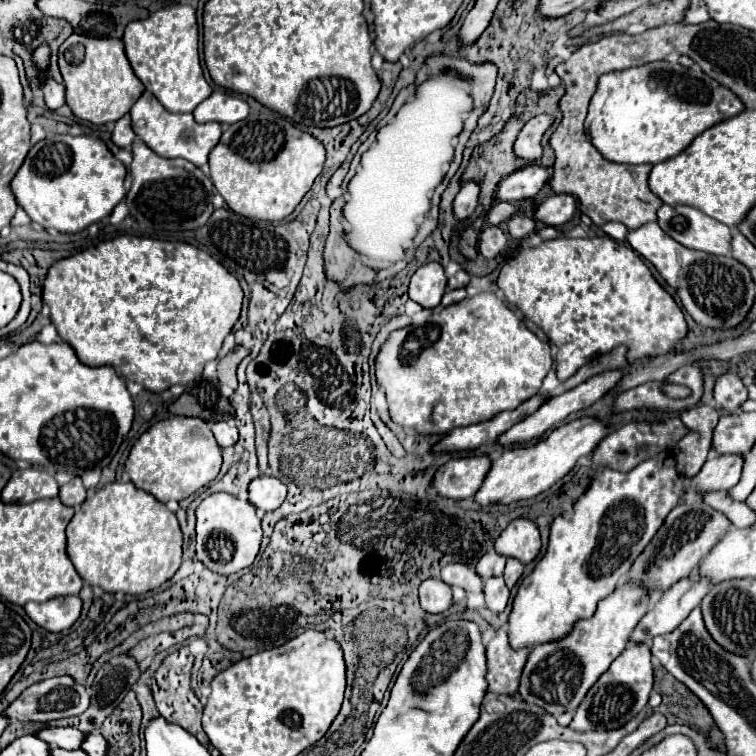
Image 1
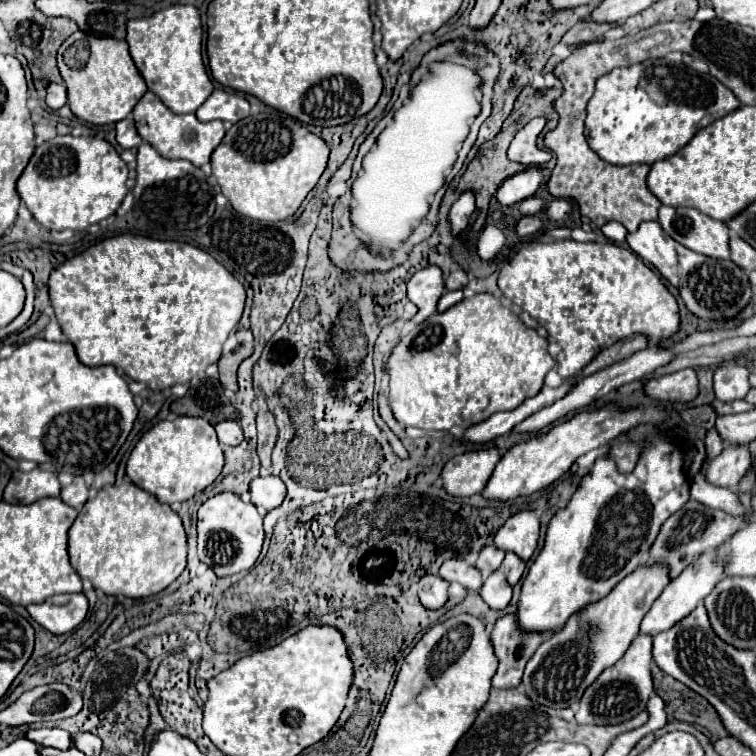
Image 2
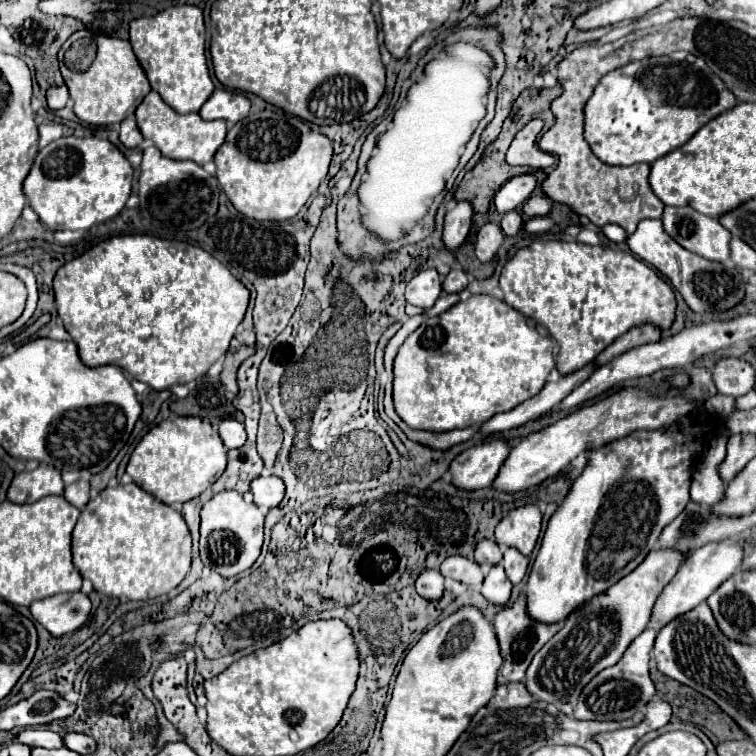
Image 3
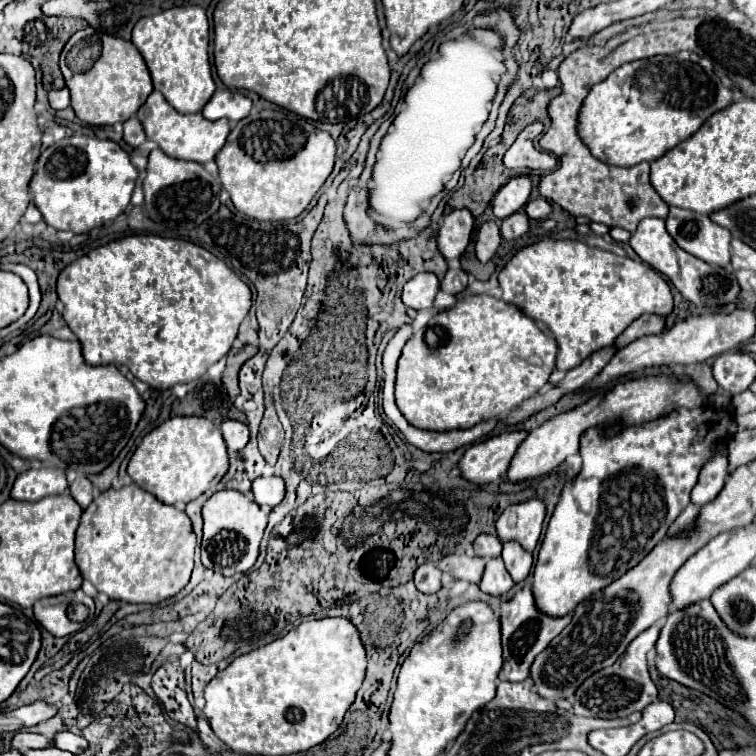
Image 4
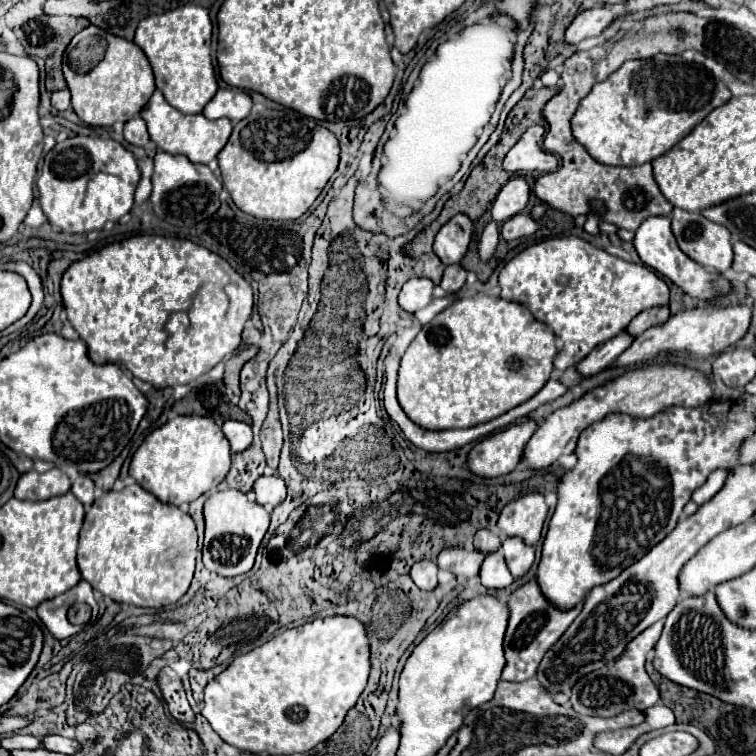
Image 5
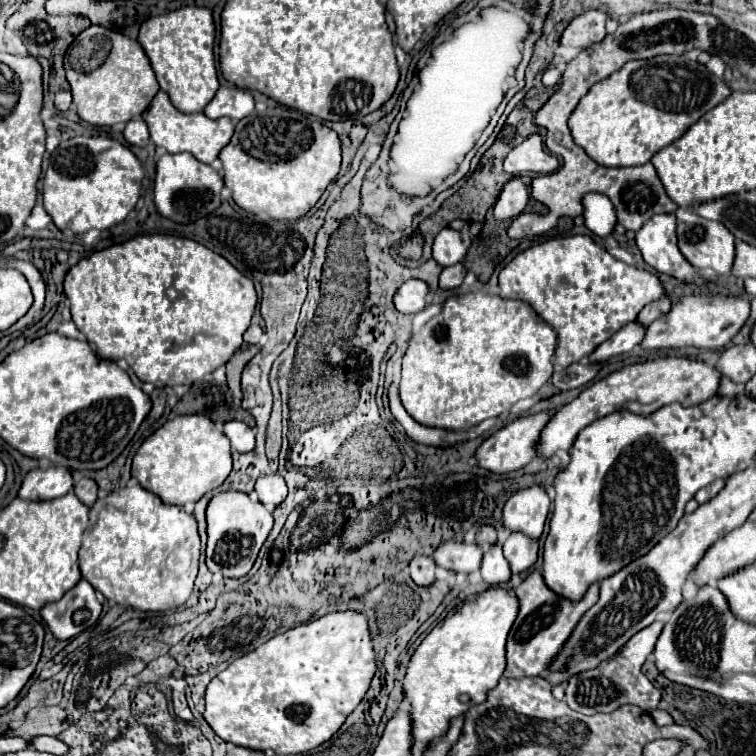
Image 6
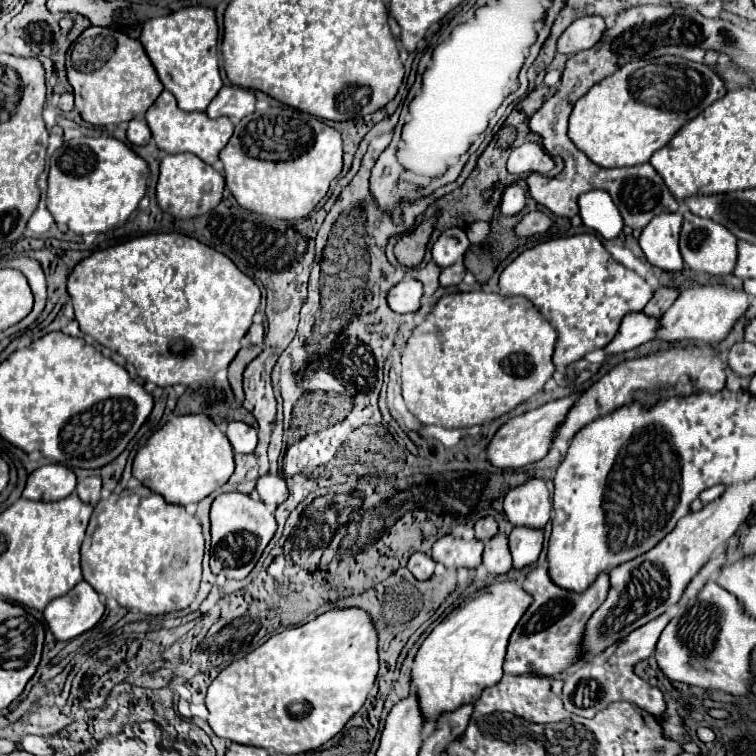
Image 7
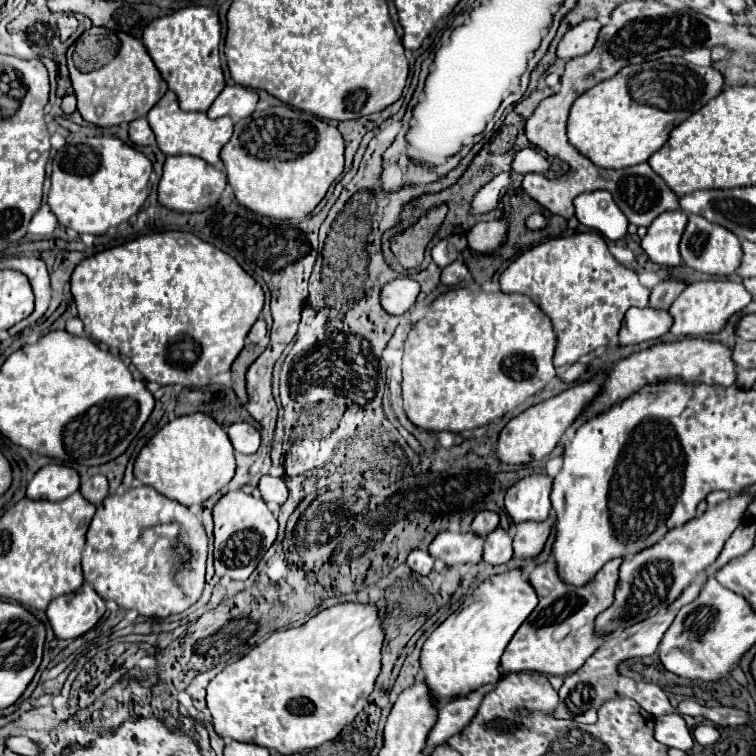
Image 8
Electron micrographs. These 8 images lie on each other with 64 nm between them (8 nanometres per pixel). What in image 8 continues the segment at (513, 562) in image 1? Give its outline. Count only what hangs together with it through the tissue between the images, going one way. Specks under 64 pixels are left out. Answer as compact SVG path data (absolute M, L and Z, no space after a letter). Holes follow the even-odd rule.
M554 514L546 522L522 522L514 530L514 554L520 558L534 558L542 552L550 530L554 524Z

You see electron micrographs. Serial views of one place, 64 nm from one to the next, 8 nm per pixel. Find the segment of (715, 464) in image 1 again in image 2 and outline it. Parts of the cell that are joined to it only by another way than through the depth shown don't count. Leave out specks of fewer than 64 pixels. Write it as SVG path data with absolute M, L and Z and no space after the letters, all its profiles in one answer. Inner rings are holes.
M732 444L732 448L724 448L724 452L714 458L708 466L706 478L730 490L736 490L736 484L742 480L746 466L752 462L752 452L746 444Z

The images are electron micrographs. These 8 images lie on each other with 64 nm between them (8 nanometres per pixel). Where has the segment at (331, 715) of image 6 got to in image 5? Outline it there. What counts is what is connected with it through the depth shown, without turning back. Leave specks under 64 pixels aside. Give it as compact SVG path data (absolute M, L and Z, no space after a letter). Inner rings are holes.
M328 616L328 618L318 618L314 622L308 622L304 626L286 630L282 634L278 634L276 638L272 638L268 644L262 644L260 648L242 654L238 658L234 658L234 662L222 672L218 674L214 680L208 682L206 690L204 690L204 708L202 708L202 716L210 722L210 726L214 728L214 732L228 744L232 744L238 750L244 752L254 752L254 754L294 754L294 752L306 752L312 750L316 744L328 740L344 722L344 716L350 708L356 706L360 694L366 688L370 676L370 644L368 644L368 636L366 636L366 628L364 624L354 618L354 616Z

